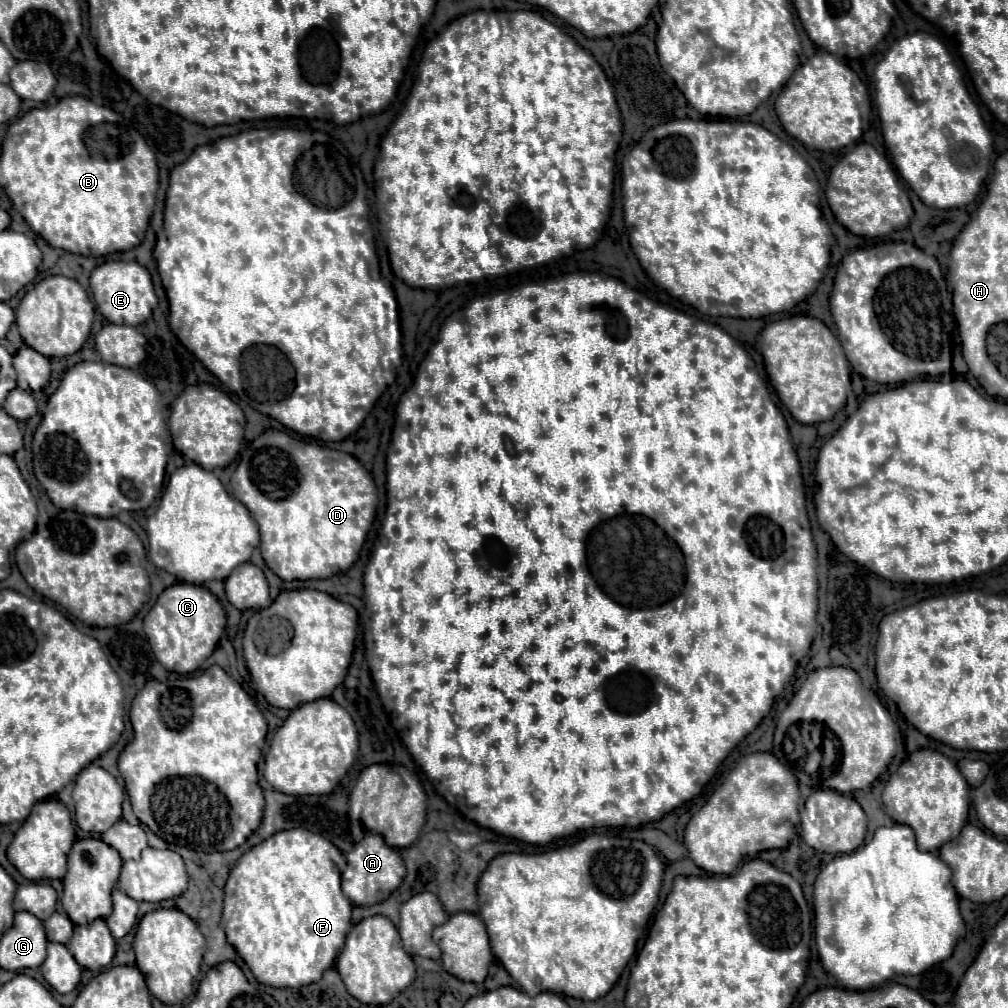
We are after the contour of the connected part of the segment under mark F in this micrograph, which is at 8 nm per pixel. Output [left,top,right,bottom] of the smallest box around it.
[223,828,353,988]

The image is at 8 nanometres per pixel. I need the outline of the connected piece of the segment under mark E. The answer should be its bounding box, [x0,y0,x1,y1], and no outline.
[89,260,157,326]

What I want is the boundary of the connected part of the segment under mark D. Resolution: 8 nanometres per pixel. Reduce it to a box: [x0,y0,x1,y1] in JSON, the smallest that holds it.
[231,430,377,580]

